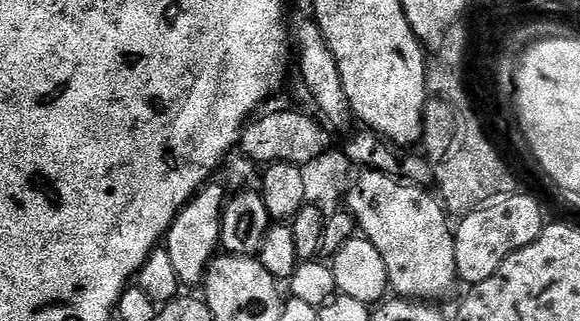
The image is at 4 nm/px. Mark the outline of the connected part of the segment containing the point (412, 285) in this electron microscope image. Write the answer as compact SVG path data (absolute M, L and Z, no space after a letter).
M367 168L363 175L351 186L347 194L346 209L355 217L355 225L381 252L381 260L385 260L387 269L387 285L400 298L412 300L439 300L457 286L455 272L455 236L449 215L443 209L442 202L430 189L415 186L402 177L383 174L374 168Z

